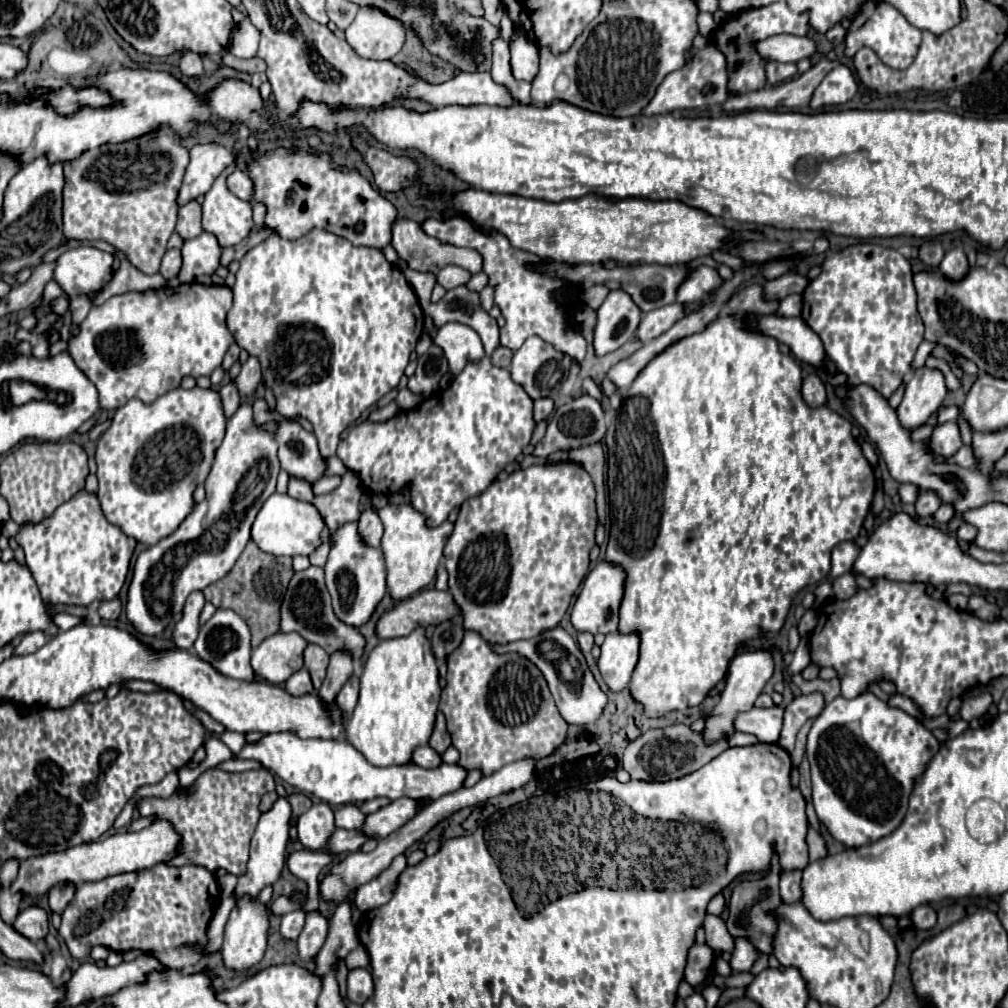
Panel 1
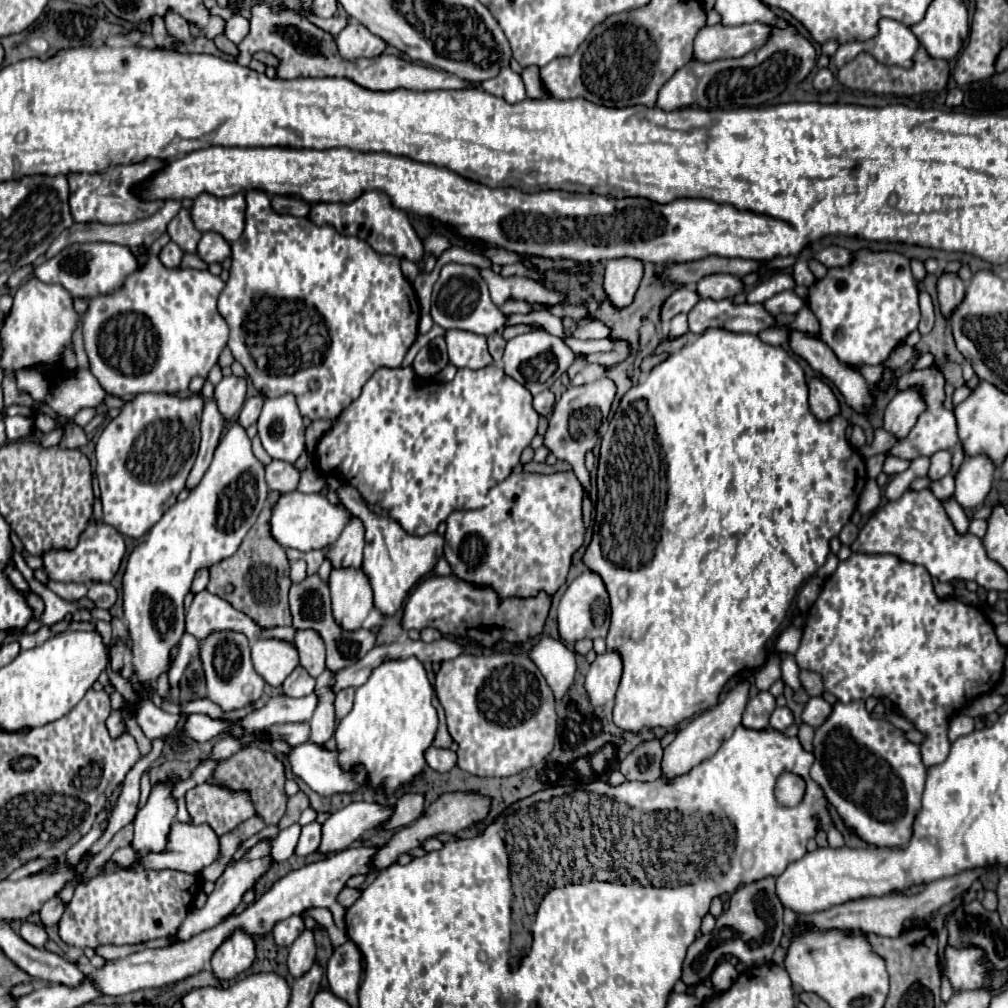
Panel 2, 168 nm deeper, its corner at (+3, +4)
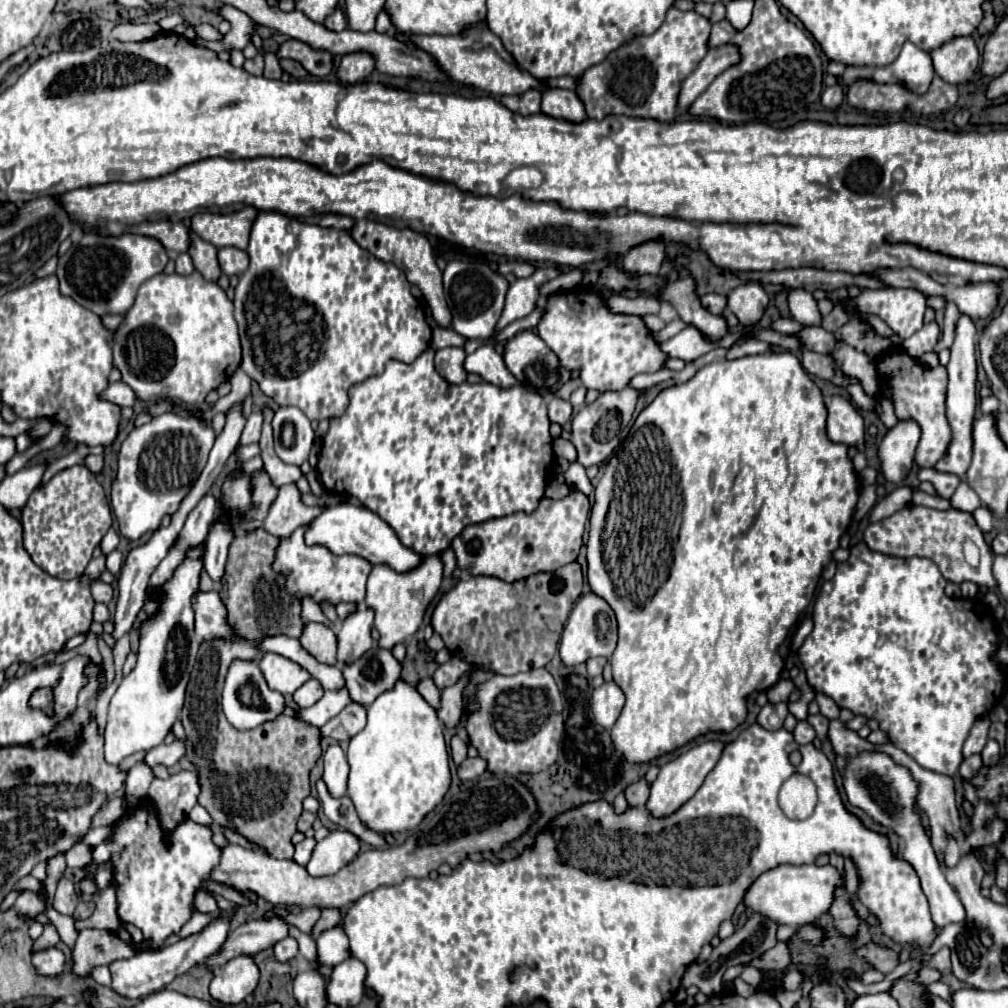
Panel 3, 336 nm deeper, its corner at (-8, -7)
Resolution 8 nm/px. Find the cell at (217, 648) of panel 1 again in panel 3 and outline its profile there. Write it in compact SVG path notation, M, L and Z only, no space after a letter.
M237 660L237 664L233 664L233 668L229 668L229 676L227 676L225 688L223 688L223 712L237 730L253 730L265 722L275 720L277 716L281 716L283 710L285 710L283 694L279 694L267 686L257 662Z

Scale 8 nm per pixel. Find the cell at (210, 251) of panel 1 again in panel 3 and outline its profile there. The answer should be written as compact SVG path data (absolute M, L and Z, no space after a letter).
M219 248L219 264L227 276L241 276L249 268L249 254L239 248Z

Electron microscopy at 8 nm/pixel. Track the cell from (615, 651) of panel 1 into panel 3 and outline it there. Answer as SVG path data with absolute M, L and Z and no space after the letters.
M605 682L603 686L595 688L591 698L591 710L593 710L595 722L605 730L609 730L615 724L617 716L621 714L623 704L625 704L625 696L621 688L617 688L617 684Z

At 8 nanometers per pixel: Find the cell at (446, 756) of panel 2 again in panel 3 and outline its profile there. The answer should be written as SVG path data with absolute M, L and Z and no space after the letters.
M467 758L459 766L459 778L461 780L473 780L473 778L481 776L485 770L487 770L487 762L483 758Z

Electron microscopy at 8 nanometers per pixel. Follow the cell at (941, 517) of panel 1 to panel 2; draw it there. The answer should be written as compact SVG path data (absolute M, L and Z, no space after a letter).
M948 473L946 477L942 477L942 481L930 481L928 477L922 477L922 479L914 479L912 485L924 485L928 487L938 501L948 501L952 495L954 495L954 475Z

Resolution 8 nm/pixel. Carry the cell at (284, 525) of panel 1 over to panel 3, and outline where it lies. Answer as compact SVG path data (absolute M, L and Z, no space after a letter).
M337 504L337 506L327 508L321 516L317 516L309 524L305 540L307 544L325 544L333 554L357 554L369 560L371 564L385 564L395 572L409 572L417 568L423 560L421 554L403 546L395 530L365 506Z

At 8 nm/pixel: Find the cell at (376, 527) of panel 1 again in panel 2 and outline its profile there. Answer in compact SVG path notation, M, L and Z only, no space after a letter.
M352 517L344 527L342 535L336 543L326 549L326 557L332 565L338 567L360 567L362 565L362 551L364 551L364 523L358 517Z

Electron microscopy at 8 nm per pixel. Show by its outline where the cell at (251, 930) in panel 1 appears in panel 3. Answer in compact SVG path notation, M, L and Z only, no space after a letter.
M237 956L229 960L221 974L209 984L209 994L221 1004L243 1002L259 984L259 968L249 956Z

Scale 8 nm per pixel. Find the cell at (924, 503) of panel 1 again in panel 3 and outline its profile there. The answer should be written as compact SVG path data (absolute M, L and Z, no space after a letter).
M961 316L957 322L957 336L951 346L951 360L947 364L949 372L949 388L947 388L947 420L951 426L951 444L947 448L947 454L935 464L935 470L939 472L951 472L957 476L965 476L969 464L971 464L971 450L973 450L973 420L977 412L977 360L975 360L975 340L977 330L973 320L969 316Z

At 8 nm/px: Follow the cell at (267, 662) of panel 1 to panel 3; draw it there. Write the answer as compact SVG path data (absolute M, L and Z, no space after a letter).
M267 652L261 658L259 668L261 668L269 688L277 690L285 696L293 694L299 686L303 686L311 678L311 674L305 668L301 668L293 660L279 656L279 654L273 654L273 652Z

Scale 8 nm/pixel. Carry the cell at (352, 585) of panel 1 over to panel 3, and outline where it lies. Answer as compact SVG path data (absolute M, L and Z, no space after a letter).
M363 604L337 626L339 664L353 664L373 646L371 626L373 626L373 610L365 608Z

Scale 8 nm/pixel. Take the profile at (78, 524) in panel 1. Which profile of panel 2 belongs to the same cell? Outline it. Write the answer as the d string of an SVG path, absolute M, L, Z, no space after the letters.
M90 521L88 527L82 531L78 545L74 549L50 549L48 553L44 553L42 569L48 575L48 579L60 583L88 583L88 581L110 583L120 567L124 551L126 551L124 537L114 527L106 523Z

